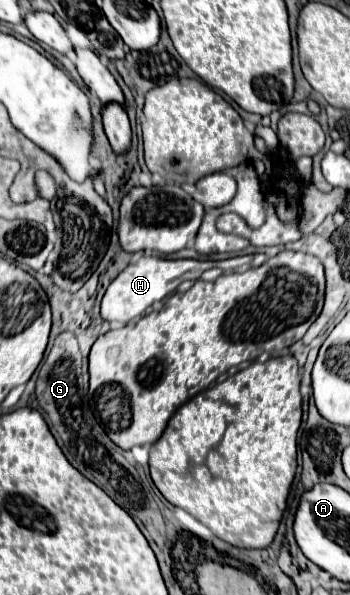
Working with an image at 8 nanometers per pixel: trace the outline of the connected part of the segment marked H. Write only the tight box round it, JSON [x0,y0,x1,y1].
[102,256,242,322]

